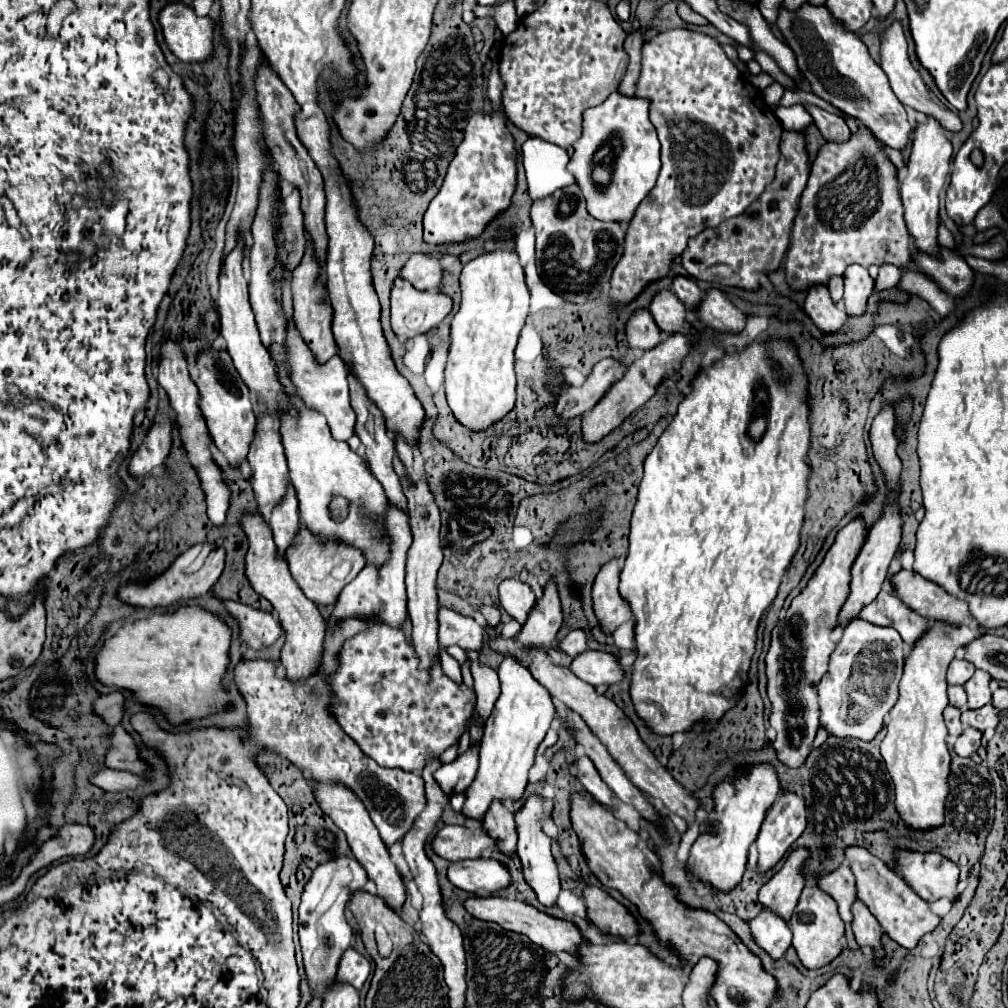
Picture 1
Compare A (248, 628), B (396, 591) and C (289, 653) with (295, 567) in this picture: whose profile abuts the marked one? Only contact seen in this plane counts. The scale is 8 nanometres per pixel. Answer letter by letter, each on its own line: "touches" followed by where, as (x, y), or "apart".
A: apart
B: touches (349, 582)
C: touches (297, 584)

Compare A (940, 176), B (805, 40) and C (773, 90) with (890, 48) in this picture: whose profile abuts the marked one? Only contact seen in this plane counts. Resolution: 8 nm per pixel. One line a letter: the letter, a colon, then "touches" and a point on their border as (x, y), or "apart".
A: touches (938, 121)
B: touches (890, 85)
C: apart

